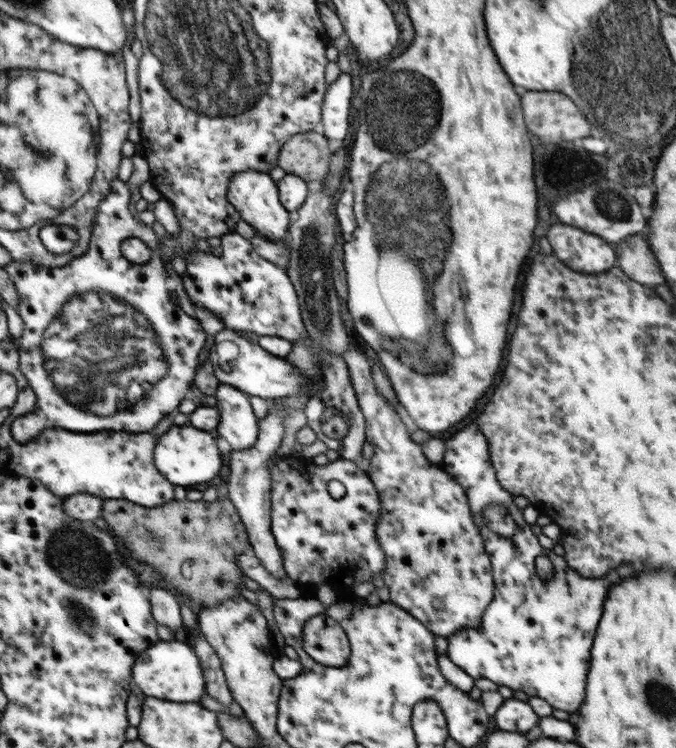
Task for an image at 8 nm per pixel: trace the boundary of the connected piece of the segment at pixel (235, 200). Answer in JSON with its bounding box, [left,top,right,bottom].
[227,170,293,243]

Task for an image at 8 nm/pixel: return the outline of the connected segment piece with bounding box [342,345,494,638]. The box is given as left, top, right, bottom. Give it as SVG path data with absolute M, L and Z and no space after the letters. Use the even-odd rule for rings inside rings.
M350 345L343 353L343 359L349 369L349 377L352 381L356 396L359 402L359 407L365 417L365 432L366 442L369 442L374 447L375 455L368 462L368 476L373 482L373 485L377 488L378 494L381 496L381 518L377 522L377 539L382 550L385 552L386 564L385 571L382 573L382 579L388 592L390 592L390 601L396 606L402 608L406 612L409 612L416 620L419 620L430 632L434 635L443 636L448 638L454 632L461 631L463 628L482 629L481 617L482 612L486 610L486 606L490 604L492 596L494 596L494 576L492 575L492 563L488 554L486 554L483 538L478 532L476 525L473 521L472 513L468 504L468 499L464 488L458 481L454 480L443 468L442 465L432 464L425 454L422 454L420 446L410 440L411 435L406 429L406 424L402 421L402 418L390 403L386 402L386 399L376 391L374 381L371 372L371 364L367 361L366 356L358 347Z

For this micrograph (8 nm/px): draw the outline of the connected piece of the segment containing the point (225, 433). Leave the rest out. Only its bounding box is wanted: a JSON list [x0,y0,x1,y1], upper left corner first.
[214,384,259,450]

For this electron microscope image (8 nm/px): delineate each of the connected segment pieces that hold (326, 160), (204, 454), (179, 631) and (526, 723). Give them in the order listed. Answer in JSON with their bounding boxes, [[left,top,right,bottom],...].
[[278,131,331,181],[154,424,222,488],[150,588,185,638],[494,700,538,732]]

